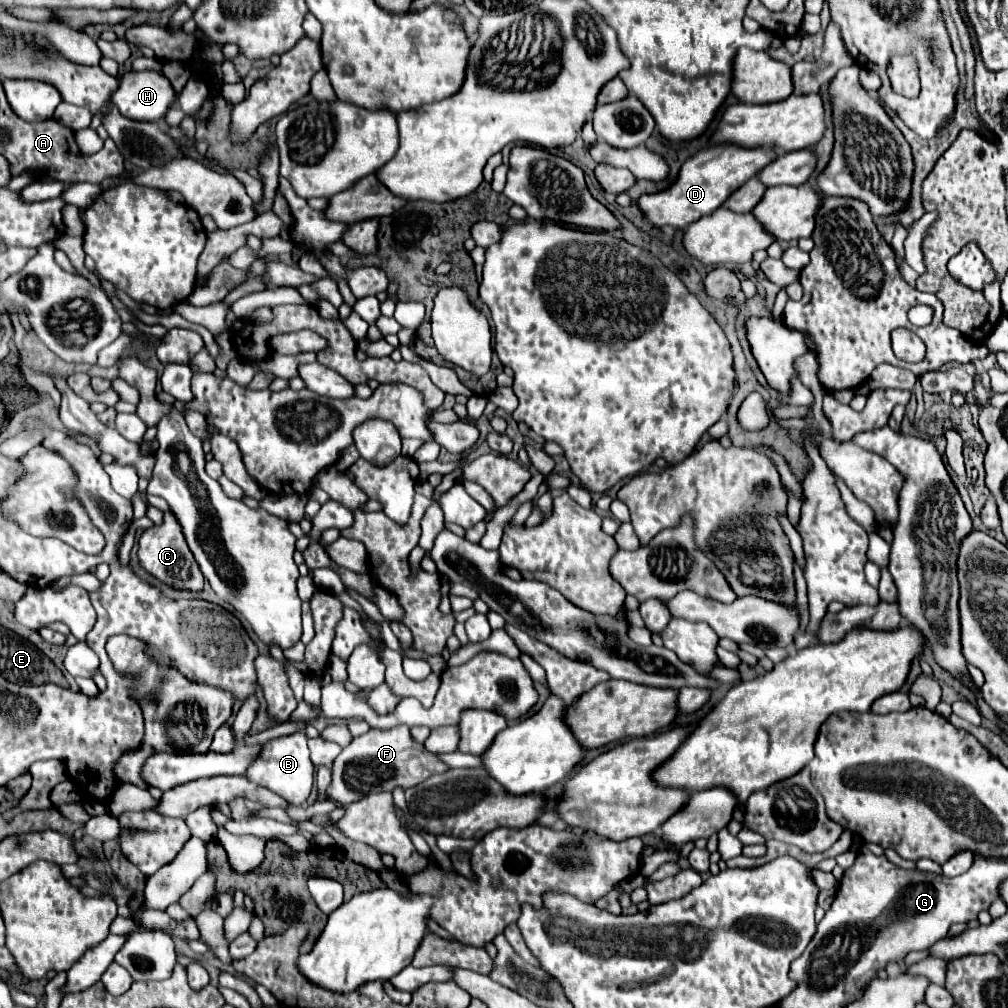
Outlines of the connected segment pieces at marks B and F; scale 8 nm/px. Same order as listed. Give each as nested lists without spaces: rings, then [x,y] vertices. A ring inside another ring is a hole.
[[[296,732],[288,738],[278,738],[278,740],[266,742],[260,752],[260,758],[254,758],[246,776],[252,782],[276,792],[290,804],[304,804],[306,798],[310,796],[310,790],[314,784],[314,764],[310,762],[310,750],[308,750],[306,740],[308,738],[304,732]]]
[[[398,726],[390,730],[370,730],[358,738],[354,738],[334,760],[332,766],[332,782],[328,786],[328,796],[338,800],[340,804],[348,806],[368,794],[376,792],[394,792],[396,788],[408,790],[432,774],[444,774],[448,764],[444,764],[438,754],[432,754],[418,744],[408,726]]]

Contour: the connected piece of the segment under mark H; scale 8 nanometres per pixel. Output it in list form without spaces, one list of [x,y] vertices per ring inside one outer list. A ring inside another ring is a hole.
[[[130,70],[122,74],[110,100],[122,116],[140,122],[158,122],[168,112],[176,94],[164,74]]]

